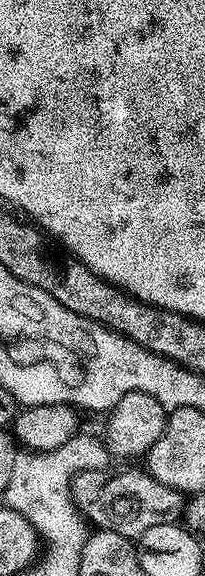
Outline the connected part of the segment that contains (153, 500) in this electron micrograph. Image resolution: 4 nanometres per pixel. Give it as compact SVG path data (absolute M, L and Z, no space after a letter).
M129 467L126 471L111 472L107 469L83 470L72 479L73 503L82 518L94 528L136 540L155 525L176 523L182 518L187 502L182 492L155 481L155 477L142 468L141 471L137 467Z

